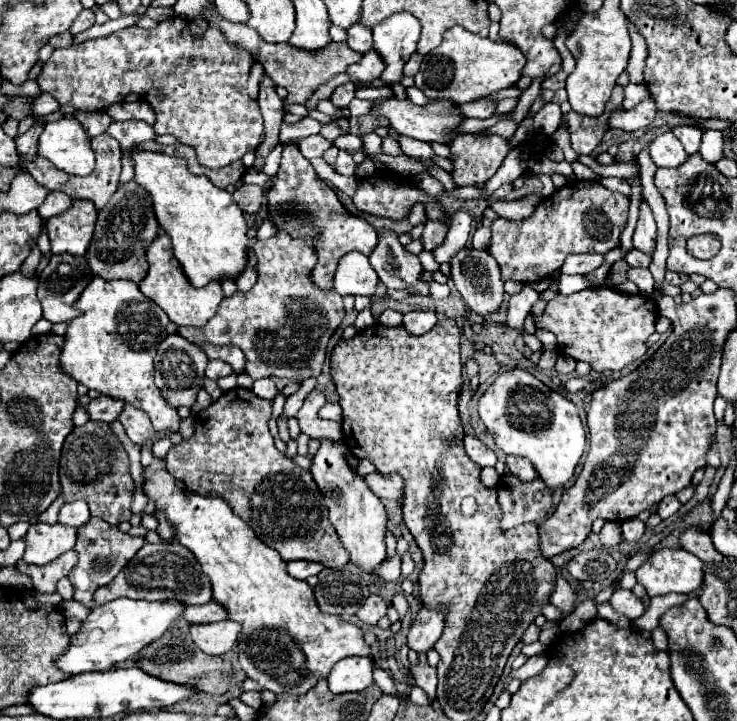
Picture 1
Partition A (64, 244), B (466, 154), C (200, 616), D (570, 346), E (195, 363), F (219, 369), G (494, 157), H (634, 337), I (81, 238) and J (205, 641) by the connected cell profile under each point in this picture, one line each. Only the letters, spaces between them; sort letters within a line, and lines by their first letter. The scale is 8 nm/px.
A I
B G
C
D H
E
F
J

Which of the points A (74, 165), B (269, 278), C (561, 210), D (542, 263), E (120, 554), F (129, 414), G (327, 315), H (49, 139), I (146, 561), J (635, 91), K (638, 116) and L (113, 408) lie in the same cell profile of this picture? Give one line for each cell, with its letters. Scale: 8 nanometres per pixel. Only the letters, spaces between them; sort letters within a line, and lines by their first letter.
A H
B G
C D
E
F
I
J
K
L

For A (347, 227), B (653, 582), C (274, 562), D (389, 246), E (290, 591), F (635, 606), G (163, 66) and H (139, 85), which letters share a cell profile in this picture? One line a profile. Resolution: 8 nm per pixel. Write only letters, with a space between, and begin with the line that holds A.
A
B
C E
D
F
G H

